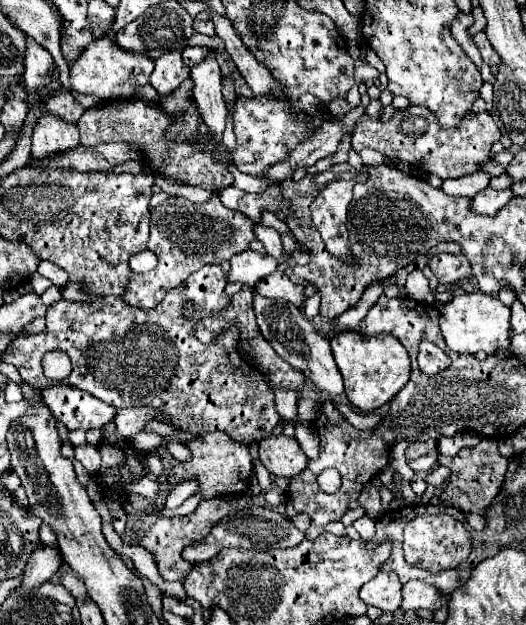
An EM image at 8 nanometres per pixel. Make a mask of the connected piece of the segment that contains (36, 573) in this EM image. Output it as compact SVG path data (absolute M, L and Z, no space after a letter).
M39 546L33 550L29 564L23 572L23 580L19 584L19 588L23 592L31 592L33 588L37 588L39 584L51 580L55 576L59 568L59 552L57 548L49 548L49 546Z

